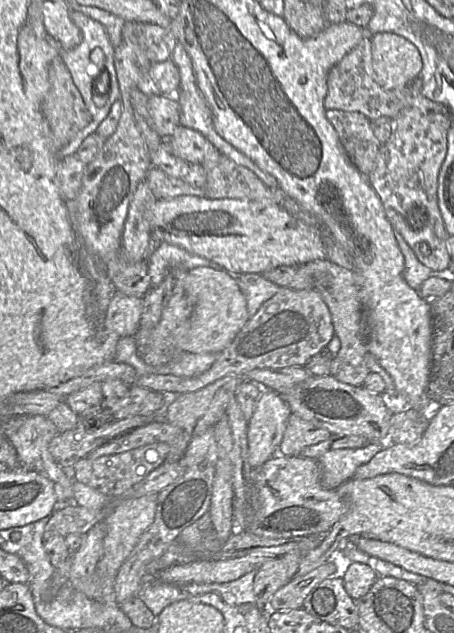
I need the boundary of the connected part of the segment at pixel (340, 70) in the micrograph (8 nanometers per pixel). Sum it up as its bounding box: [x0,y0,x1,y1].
[324,34,412,121]

